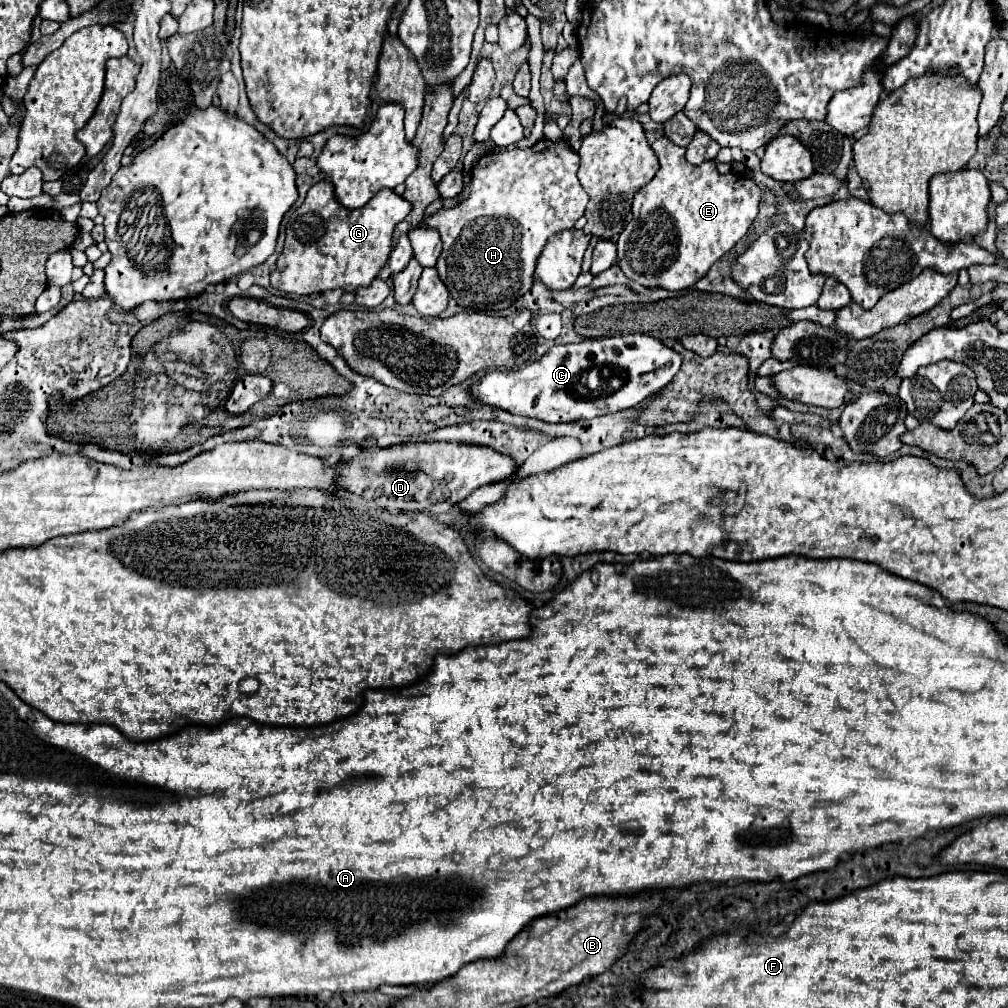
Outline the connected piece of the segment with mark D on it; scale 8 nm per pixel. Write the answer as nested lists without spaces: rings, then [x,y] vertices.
[[[432,441],[432,443],[404,443],[394,449],[378,449],[378,451],[362,451],[358,457],[348,459],[338,477],[338,487],[348,489],[356,495],[362,495],[368,501],[374,501],[380,509],[398,509],[398,511],[424,511],[438,501],[458,503],[466,499],[474,489],[510,479],[518,469],[514,457],[498,453],[484,445],[456,443],[456,441]]]

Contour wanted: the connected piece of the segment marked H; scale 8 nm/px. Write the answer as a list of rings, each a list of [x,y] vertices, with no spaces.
[[[538,141],[536,145],[532,145],[530,149],[510,149],[510,151],[500,151],[500,153],[486,153],[484,157],[478,159],[478,163],[472,167],[472,183],[470,183],[470,197],[460,203],[458,207],[454,209],[438,209],[436,213],[432,213],[430,217],[424,219],[424,227],[428,229],[436,229],[440,233],[440,239],[444,243],[444,249],[438,257],[438,263],[436,263],[436,271],[440,275],[440,279],[444,281],[444,285],[448,287],[450,295],[456,299],[456,303],[464,309],[472,309],[472,311],[502,311],[502,309],[508,309],[510,305],[516,303],[518,297],[522,297],[530,287],[532,287],[532,275],[534,275],[534,267],[536,267],[536,259],[538,255],[542,253],[546,241],[550,235],[562,231],[562,229],[570,229],[574,227],[576,219],[584,215],[586,211],[586,203],[588,203],[588,195],[586,191],[580,187],[580,181],[578,181],[578,165],[580,165],[580,157],[576,151],[572,151],[572,147],[566,143],[566,141]]]

